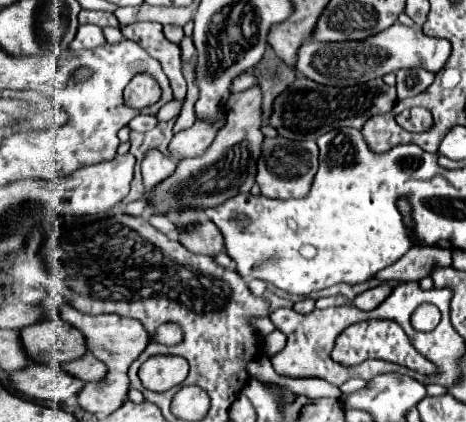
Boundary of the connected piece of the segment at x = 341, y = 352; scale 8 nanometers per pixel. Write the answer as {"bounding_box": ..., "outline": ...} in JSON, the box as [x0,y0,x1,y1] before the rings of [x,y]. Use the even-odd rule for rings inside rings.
{"bounding_box":[331,321,437,375],"outline":[[[361,321],[351,325],[337,337],[331,358],[345,366],[363,363],[365,359],[383,359],[383,361],[405,365],[423,375],[437,373],[437,367],[429,359],[425,359],[421,353],[417,353],[417,349],[413,349],[409,337],[395,321]]]}

